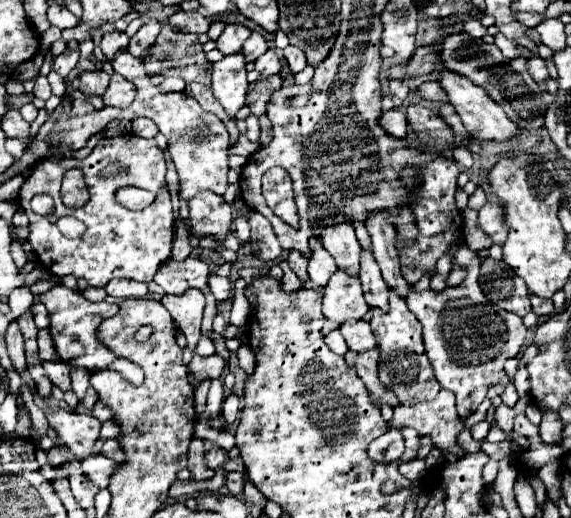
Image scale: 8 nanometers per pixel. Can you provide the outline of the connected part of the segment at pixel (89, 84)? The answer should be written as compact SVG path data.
M93 70L93 72L81 72L79 76L79 84L77 88L85 94L95 94L95 96L101 96L105 92L109 84L109 74L103 72L103 70Z

